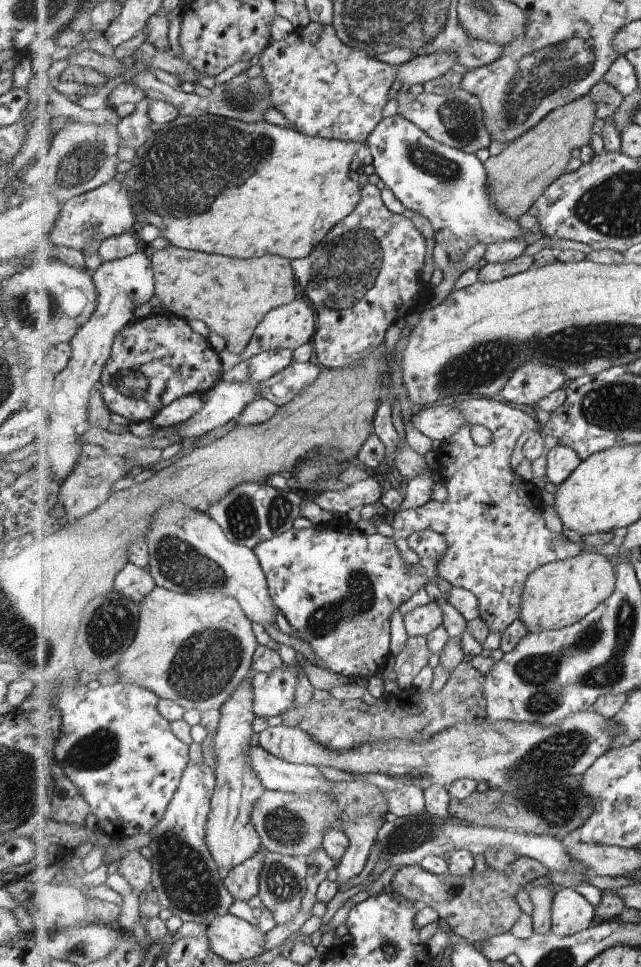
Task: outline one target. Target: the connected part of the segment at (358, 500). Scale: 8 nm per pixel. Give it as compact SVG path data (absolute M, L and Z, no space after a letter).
M371 476L365 481L356 482L344 490L327 492L318 495L312 502L322 510L340 515L359 508L379 502L381 495L381 482Z

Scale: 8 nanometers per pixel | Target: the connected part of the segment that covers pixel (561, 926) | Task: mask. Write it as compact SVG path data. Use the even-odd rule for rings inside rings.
M574 888L561 889L552 905L552 932L560 936L581 933L591 927L596 908Z

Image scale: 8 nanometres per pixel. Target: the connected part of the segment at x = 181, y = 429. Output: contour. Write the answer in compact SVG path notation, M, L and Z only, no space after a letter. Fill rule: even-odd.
M221 381L207 393L202 410L178 425L178 434L181 439L207 434L233 418L239 419L245 408L259 398L262 397L255 383L247 381L231 384Z

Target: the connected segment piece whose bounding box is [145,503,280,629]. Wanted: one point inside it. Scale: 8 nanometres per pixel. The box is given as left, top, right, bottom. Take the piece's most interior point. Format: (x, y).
(190, 553)

